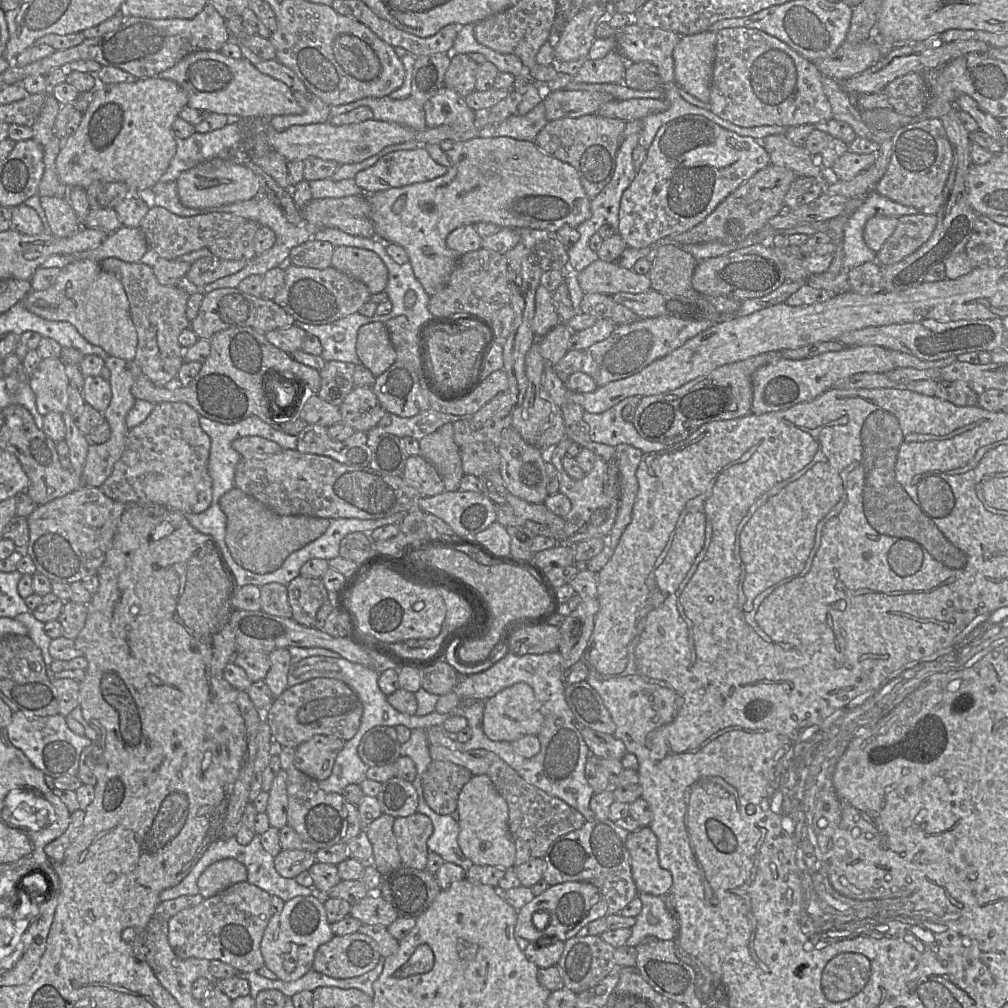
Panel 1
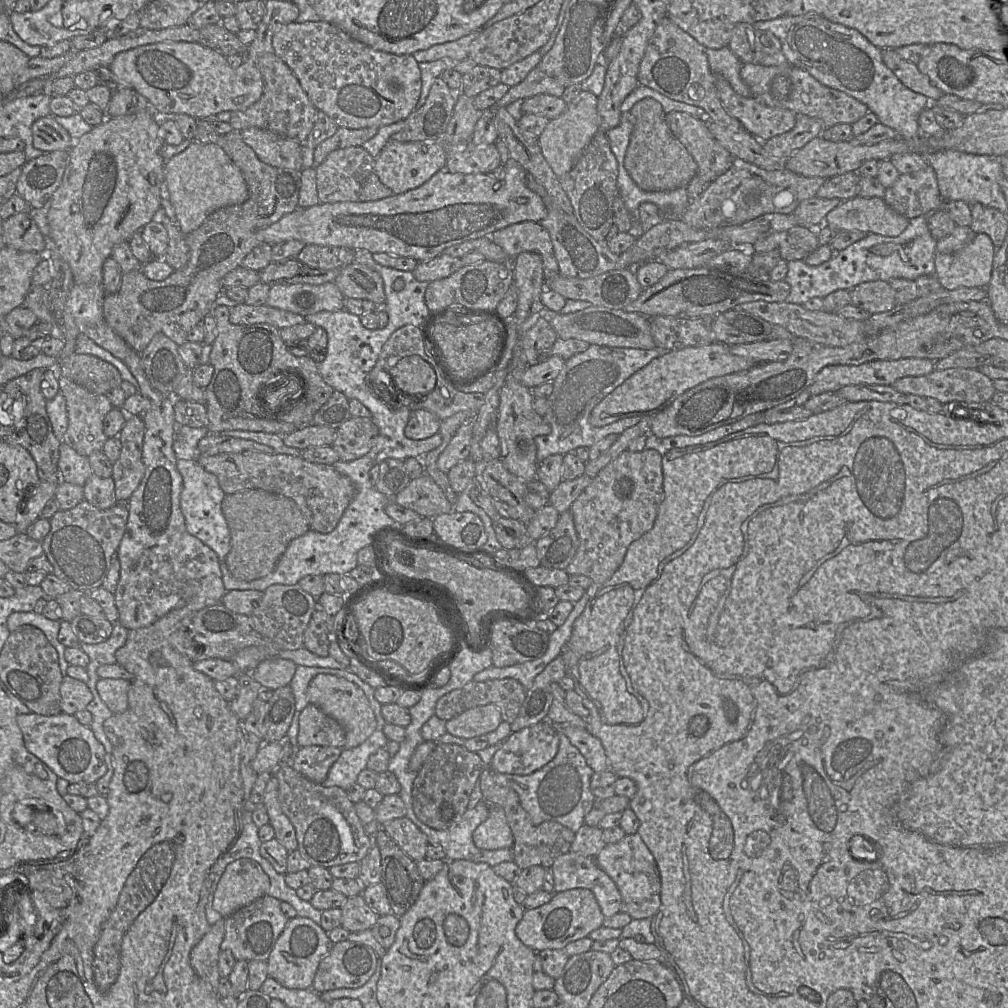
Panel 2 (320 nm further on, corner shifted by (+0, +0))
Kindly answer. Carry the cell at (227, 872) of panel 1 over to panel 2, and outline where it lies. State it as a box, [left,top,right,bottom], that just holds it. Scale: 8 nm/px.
[212,858,270,918]

